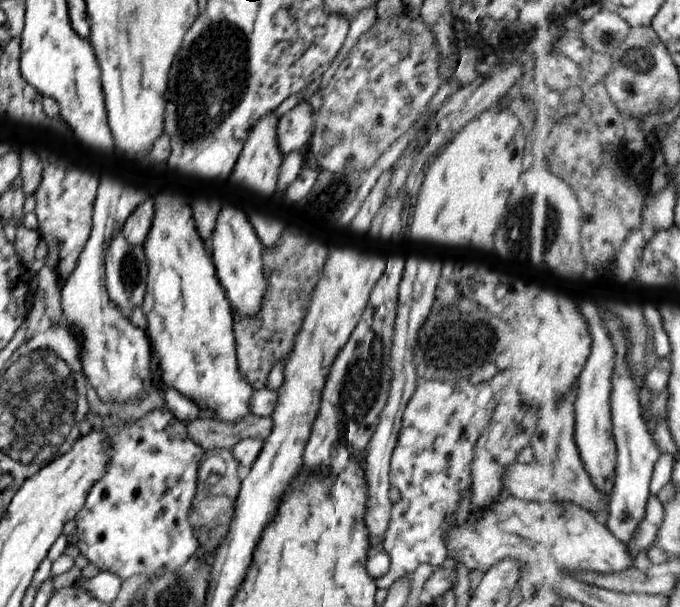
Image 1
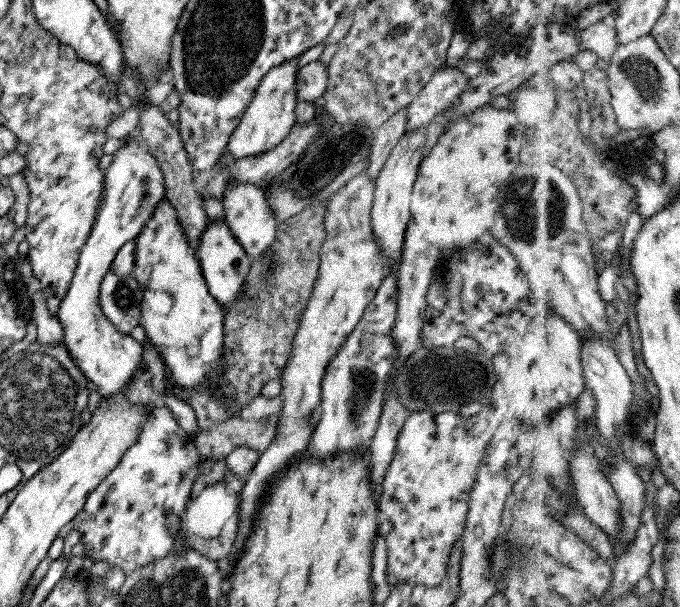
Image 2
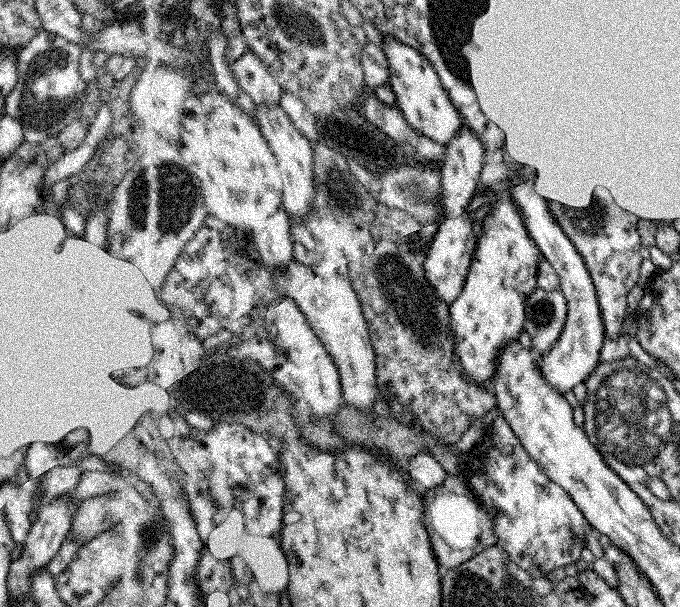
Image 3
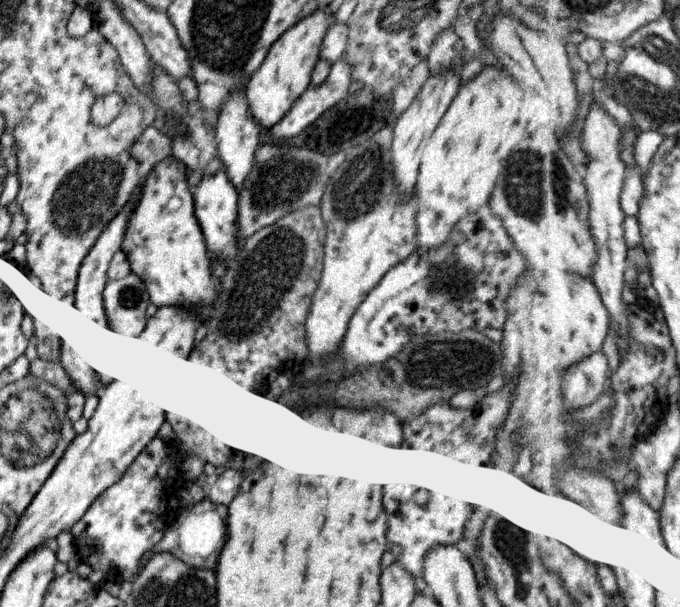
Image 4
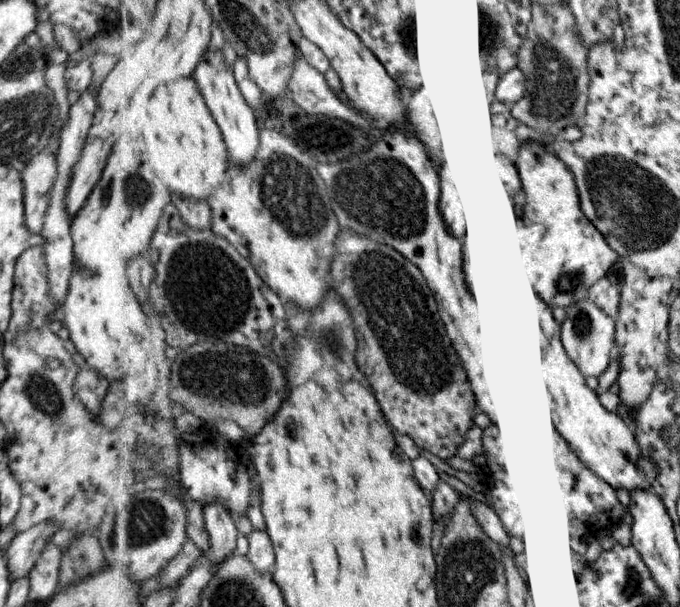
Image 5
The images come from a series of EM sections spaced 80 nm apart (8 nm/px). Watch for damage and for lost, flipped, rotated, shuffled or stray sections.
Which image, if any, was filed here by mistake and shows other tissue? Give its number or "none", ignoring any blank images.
none

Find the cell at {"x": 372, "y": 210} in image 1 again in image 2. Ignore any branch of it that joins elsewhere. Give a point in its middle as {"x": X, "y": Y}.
{"x": 385, "y": 137}

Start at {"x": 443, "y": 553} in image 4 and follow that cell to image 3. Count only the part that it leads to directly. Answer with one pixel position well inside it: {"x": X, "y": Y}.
{"x": 214, "y": 572}

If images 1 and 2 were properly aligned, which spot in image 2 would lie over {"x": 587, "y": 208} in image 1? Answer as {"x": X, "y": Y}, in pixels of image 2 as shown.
{"x": 589, "y": 198}

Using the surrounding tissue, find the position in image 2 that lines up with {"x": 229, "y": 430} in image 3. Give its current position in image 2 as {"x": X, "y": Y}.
{"x": 437, "y": 422}

